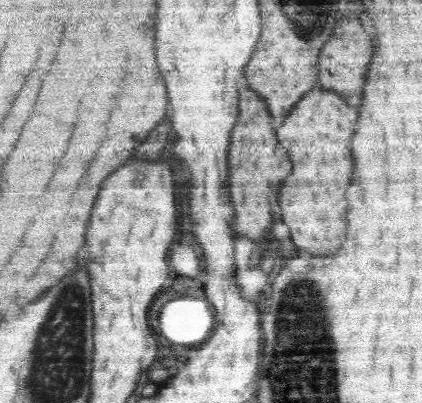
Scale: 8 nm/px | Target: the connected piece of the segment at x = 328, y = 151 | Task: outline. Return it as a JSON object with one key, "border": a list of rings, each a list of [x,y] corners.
{"border":[[[314,88],[292,108],[290,116],[286,116],[284,122],[276,130],[280,144],[282,144],[282,148],[288,150],[288,154],[292,158],[292,166],[294,166],[292,174],[284,180],[284,184],[280,188],[280,196],[278,196],[278,206],[282,208],[282,220],[290,228],[290,238],[296,242],[296,246],[314,256],[332,256],[338,252],[338,248],[346,240],[348,200],[346,200],[344,190],[350,186],[350,174],[352,174],[352,154],[348,148],[348,140],[356,130],[356,120],[358,120],[356,106],[346,104],[334,92]]]}

